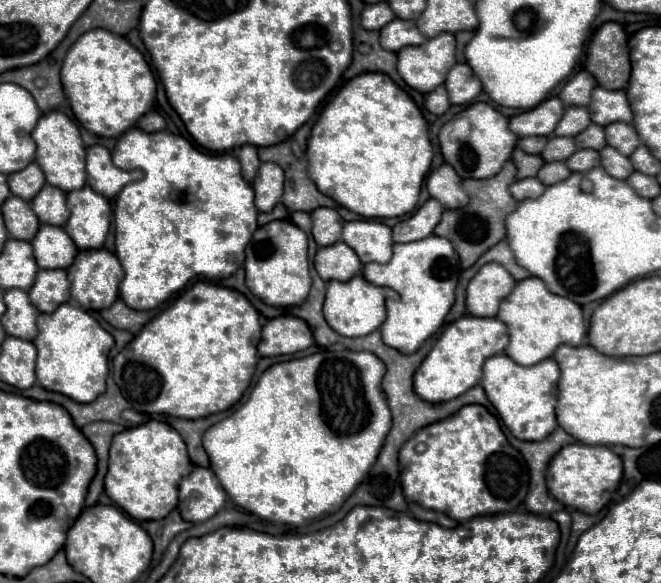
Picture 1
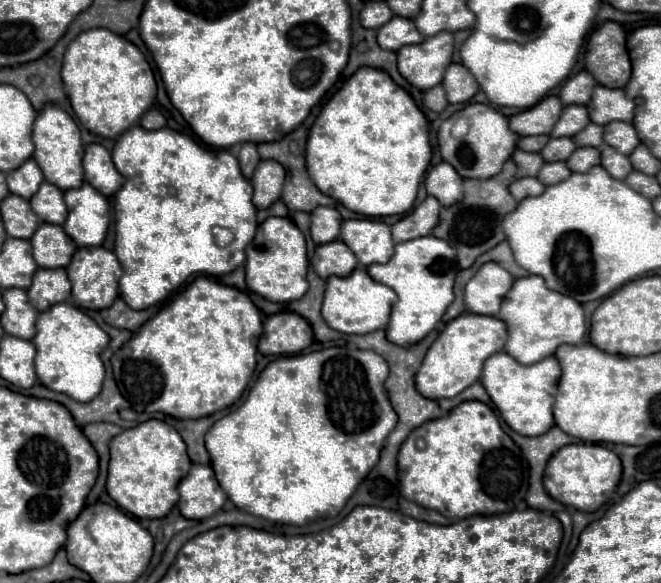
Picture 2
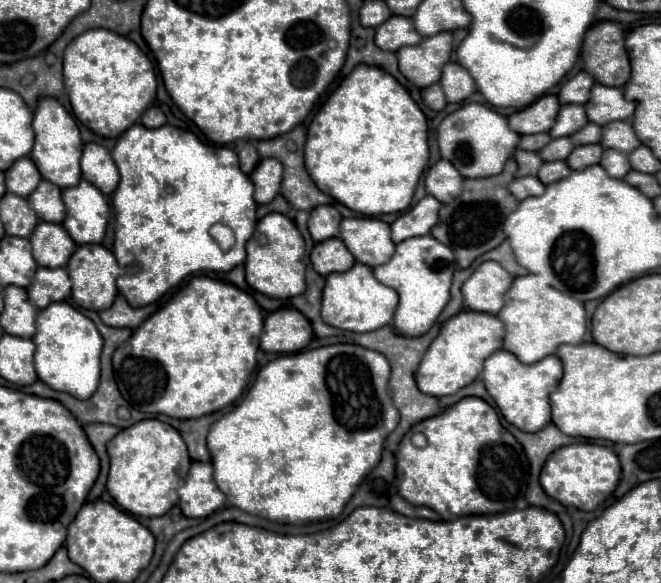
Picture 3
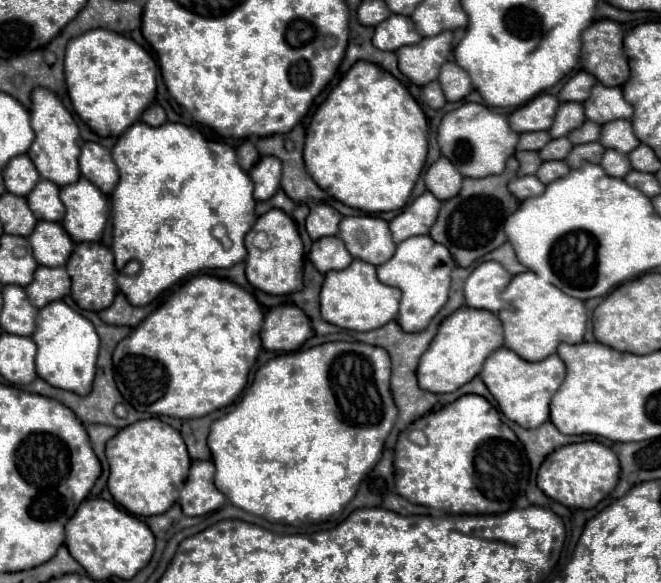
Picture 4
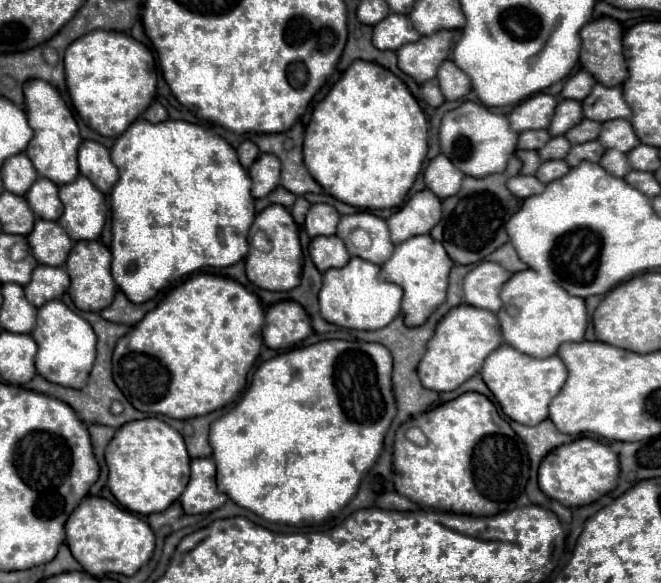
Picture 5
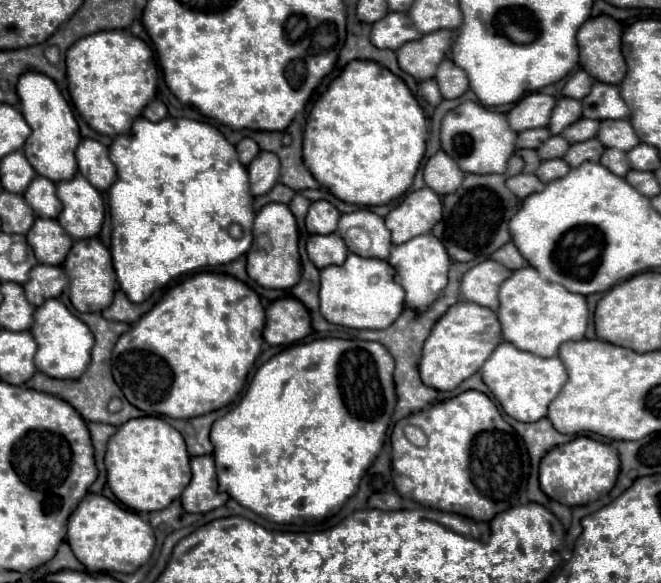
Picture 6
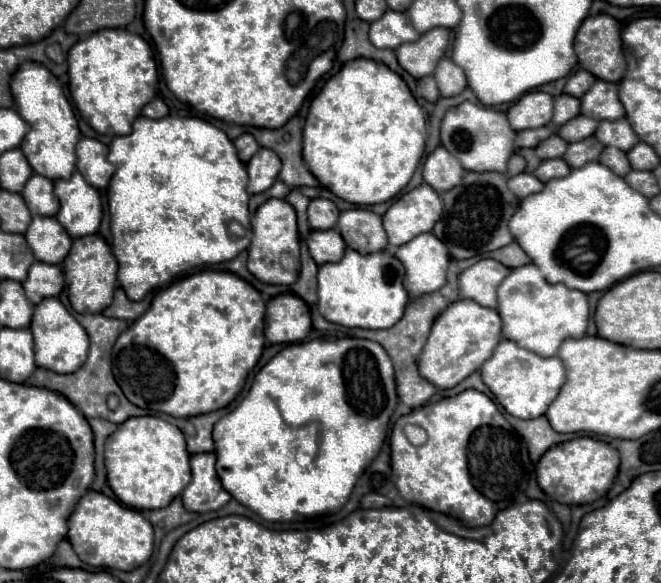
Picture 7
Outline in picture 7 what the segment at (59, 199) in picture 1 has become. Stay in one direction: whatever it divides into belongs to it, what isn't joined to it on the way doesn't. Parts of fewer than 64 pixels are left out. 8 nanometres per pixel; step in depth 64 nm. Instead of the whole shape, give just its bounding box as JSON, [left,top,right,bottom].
[22,174,60,216]

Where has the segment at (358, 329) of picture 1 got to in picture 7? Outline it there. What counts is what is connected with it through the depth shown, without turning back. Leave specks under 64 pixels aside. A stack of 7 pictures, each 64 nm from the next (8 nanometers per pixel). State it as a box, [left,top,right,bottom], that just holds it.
[318,248,408,328]

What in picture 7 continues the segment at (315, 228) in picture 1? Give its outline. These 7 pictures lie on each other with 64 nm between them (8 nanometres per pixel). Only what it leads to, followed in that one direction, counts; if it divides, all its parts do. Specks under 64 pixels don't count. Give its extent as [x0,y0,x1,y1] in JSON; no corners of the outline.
[308,198,340,230]

